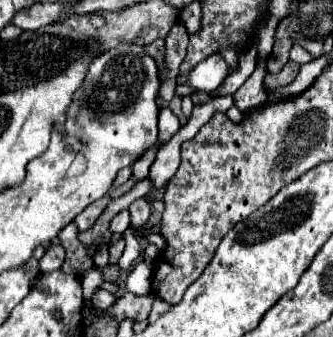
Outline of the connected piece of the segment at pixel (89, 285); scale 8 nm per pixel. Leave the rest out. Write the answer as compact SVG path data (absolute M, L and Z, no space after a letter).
M90 269L90 271L86 271L84 275L82 275L82 285L84 285L84 295L86 297L90 297L96 289L98 289L98 285L102 283L102 277L98 277L98 271L96 269Z

